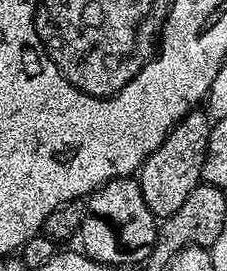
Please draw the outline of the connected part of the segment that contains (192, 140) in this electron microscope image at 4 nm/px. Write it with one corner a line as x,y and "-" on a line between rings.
194,110
188,112
176,126
167,134
167,138
146,158
139,169
139,183
143,190
143,202
147,204
147,210
155,218
164,218
175,214
183,202
187,202
187,194
195,190
195,186
202,183
201,171
203,170
203,158
207,154
207,142
209,141
209,130
211,120
204,111

